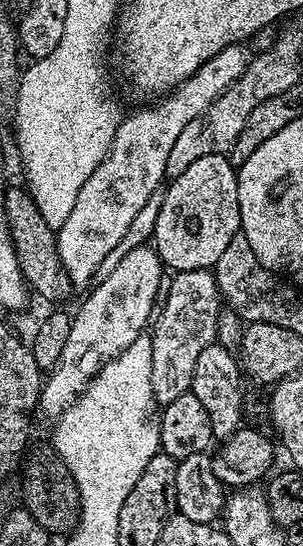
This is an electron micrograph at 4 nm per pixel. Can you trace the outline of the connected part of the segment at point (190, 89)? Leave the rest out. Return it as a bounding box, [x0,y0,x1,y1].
[55,43,250,293]

